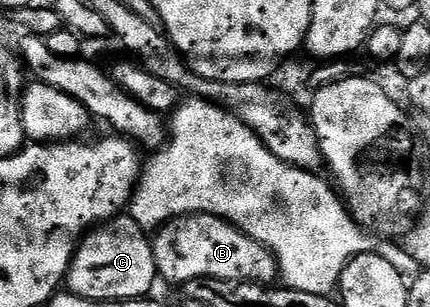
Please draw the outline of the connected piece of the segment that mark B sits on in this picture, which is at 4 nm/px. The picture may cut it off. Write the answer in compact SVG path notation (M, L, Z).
M187 213L184 217L174 217L156 230L152 237L154 258L158 276L164 282L171 281L178 287L185 286L192 279L220 279L221 281L253 281L270 283L279 276L278 267L269 251L256 239L244 235L235 225L229 225L224 219L207 213Z

